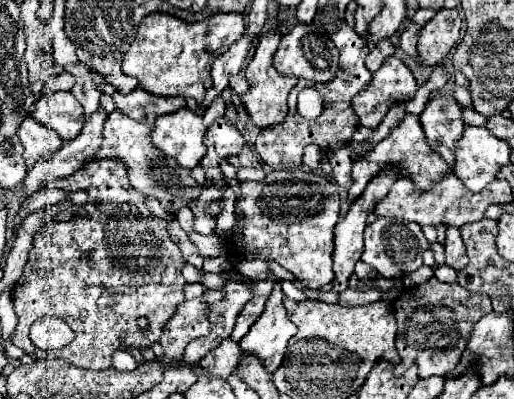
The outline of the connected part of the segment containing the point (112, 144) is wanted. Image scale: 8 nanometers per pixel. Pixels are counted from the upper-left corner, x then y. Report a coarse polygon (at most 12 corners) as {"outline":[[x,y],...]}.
{"outline":[[108,114],[92,158],[126,164],[138,192],[176,212],[198,184],[150,142],[152,126]]}

